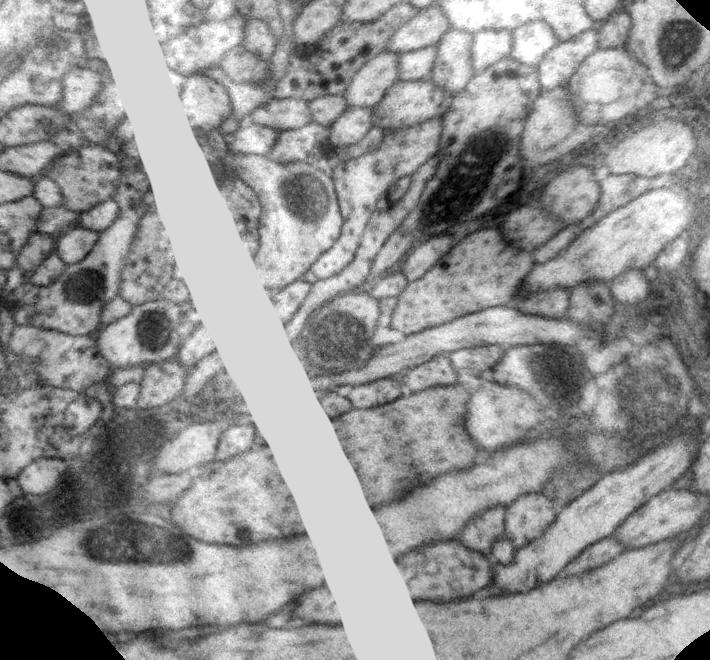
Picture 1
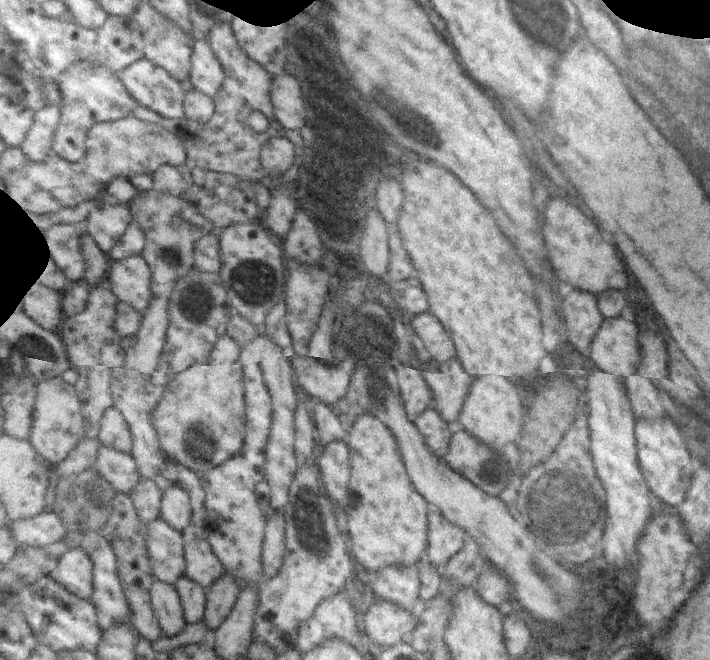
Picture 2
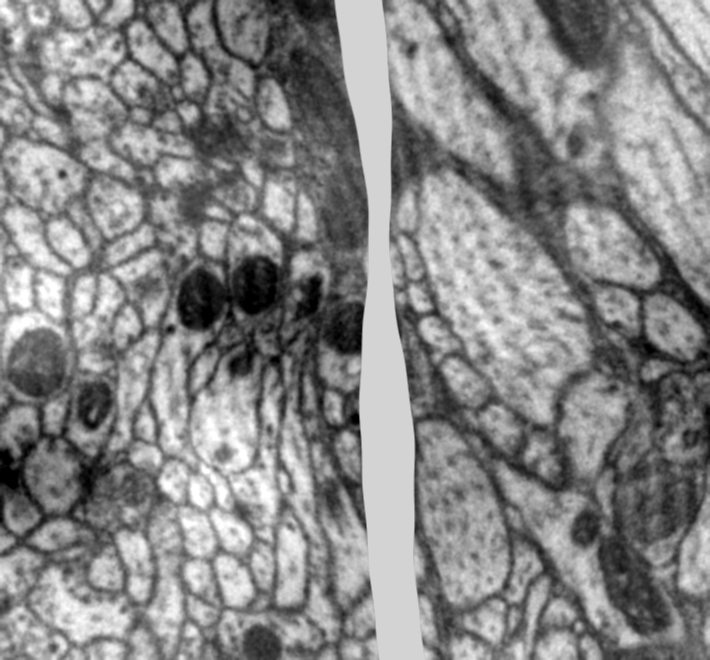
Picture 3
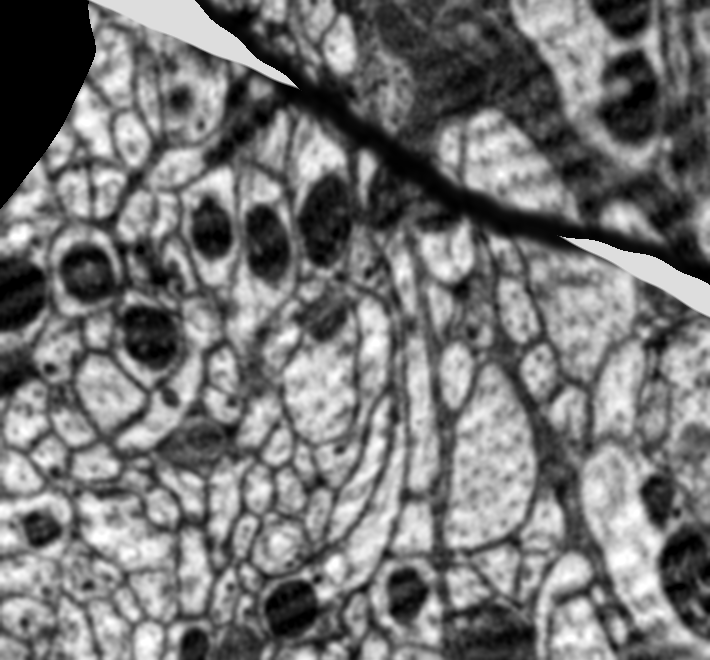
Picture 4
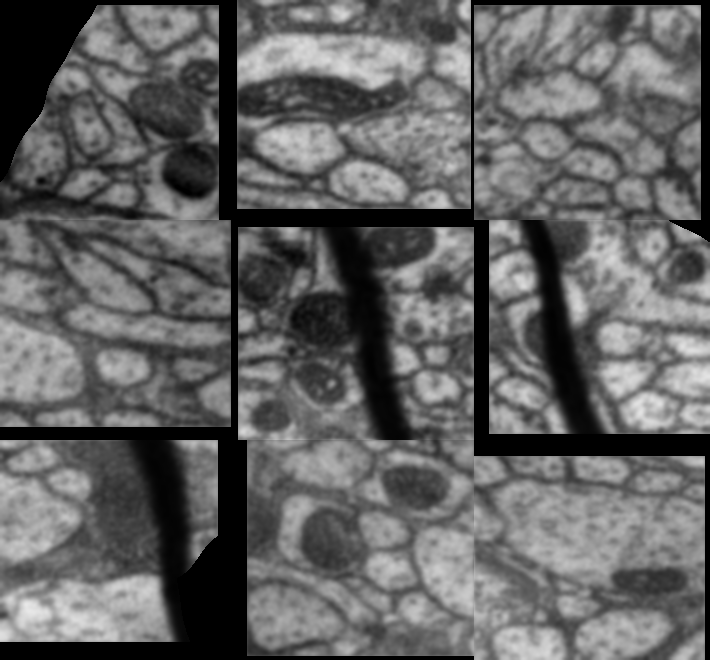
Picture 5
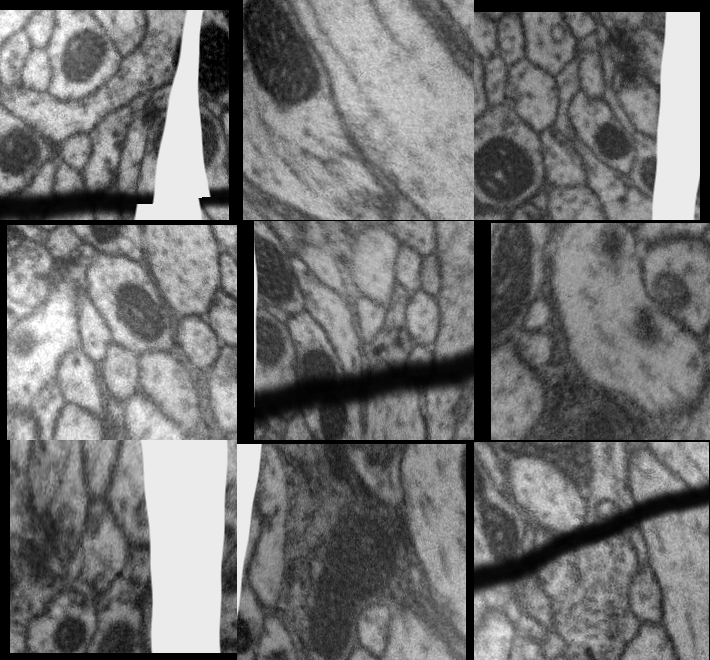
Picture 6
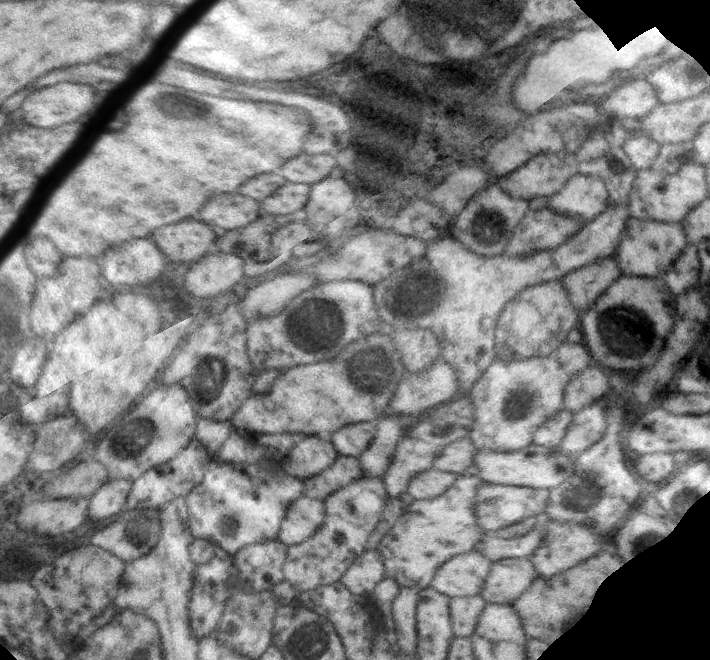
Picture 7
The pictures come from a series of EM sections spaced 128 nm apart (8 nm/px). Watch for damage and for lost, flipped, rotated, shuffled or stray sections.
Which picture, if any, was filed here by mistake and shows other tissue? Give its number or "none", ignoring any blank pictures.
none

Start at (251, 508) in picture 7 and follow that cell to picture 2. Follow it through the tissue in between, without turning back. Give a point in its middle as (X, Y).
(193, 597)

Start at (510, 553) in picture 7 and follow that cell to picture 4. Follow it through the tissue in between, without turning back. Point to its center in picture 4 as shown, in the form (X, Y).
(108, 395)

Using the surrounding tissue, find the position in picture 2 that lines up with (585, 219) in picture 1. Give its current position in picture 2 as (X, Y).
(426, 603)

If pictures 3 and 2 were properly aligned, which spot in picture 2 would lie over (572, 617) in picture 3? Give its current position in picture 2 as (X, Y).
(497, 604)

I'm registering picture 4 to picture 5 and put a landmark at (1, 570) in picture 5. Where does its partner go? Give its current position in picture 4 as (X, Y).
(567, 185)

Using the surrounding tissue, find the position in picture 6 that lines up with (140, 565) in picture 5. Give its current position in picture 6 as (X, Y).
(400, 518)

